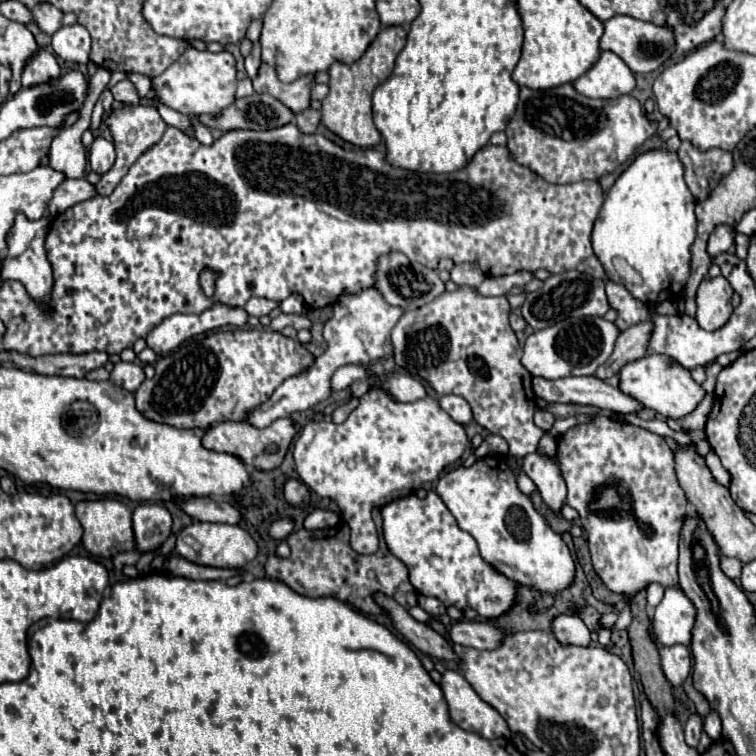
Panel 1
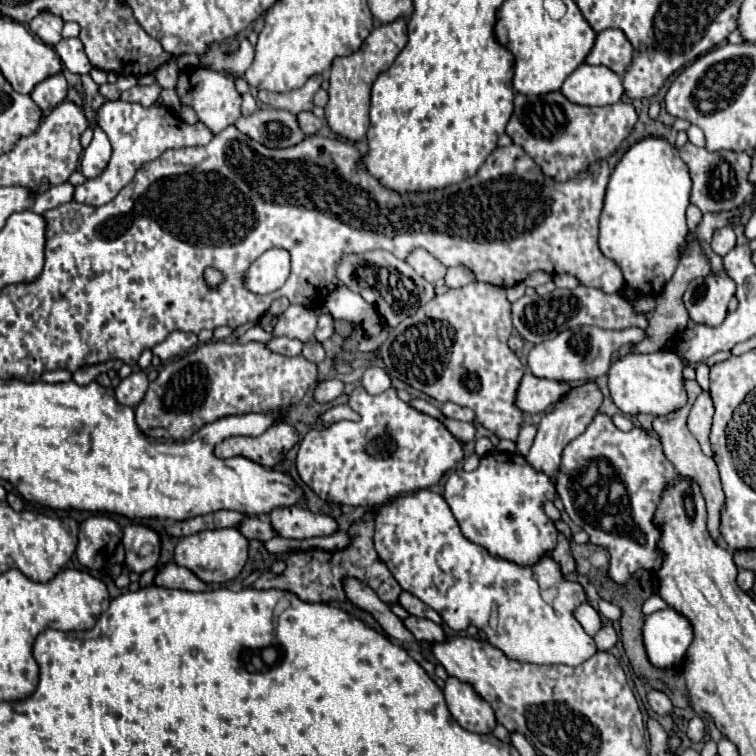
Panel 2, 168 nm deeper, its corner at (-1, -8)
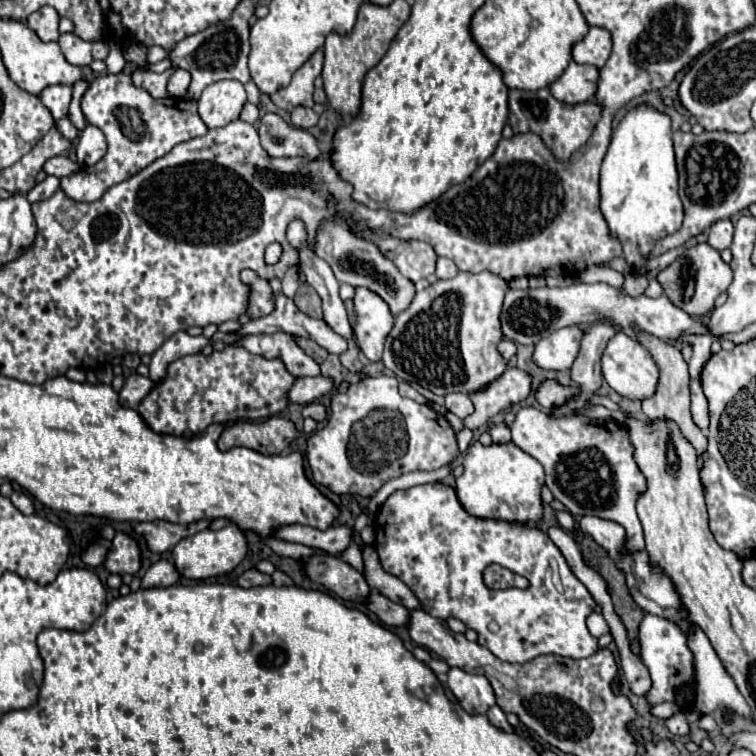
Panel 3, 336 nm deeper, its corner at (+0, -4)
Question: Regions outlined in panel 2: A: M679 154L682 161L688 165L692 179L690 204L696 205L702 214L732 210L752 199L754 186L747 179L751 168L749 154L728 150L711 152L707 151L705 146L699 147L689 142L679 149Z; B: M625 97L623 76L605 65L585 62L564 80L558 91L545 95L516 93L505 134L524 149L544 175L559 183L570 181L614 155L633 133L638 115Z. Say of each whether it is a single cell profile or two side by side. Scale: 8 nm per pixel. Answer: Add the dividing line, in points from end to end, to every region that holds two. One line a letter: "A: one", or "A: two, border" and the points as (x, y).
A: one
B: two, border (559, 89), (568, 99), (577, 104), (601, 106), (624, 100)

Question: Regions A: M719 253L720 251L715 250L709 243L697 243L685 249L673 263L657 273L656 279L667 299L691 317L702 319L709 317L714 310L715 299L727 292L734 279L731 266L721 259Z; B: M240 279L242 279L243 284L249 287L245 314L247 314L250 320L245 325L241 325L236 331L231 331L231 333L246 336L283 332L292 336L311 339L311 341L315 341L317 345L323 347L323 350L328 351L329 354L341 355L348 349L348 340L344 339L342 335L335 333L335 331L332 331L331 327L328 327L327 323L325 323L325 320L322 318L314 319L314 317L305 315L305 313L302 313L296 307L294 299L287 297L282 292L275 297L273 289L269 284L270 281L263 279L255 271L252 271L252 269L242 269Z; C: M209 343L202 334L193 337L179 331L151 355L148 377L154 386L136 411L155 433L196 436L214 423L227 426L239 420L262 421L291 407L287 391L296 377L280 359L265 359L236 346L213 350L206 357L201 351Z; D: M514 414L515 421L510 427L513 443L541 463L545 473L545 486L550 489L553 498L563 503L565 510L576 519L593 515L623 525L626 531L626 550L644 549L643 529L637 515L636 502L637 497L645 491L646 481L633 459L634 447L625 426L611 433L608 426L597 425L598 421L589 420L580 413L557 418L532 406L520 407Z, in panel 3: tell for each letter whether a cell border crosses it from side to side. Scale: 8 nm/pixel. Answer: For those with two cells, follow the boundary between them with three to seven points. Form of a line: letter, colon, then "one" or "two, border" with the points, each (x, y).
A: one
B: two, border (276, 297), (275, 306), (269, 314), (249, 320)
C: two, border (200, 353), (187, 354), (177, 358), (167, 368), (163, 377), (154, 384)
D: one

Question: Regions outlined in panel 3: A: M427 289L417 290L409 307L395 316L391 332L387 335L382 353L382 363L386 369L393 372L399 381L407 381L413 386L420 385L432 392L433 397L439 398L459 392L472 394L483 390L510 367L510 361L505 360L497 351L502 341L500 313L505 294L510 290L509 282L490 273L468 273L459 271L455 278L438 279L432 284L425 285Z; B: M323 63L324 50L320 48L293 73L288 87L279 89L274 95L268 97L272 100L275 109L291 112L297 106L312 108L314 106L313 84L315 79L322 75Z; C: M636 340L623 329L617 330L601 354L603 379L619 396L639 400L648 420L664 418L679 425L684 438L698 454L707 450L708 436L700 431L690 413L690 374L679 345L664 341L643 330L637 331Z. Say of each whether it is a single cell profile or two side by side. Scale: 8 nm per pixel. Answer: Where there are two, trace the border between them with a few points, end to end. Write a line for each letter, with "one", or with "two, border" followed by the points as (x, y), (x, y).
A: one
B: one
C: two, border (636, 339), (650, 354), (658, 369), (657, 385), (654, 388), (654, 392), (640, 401)

